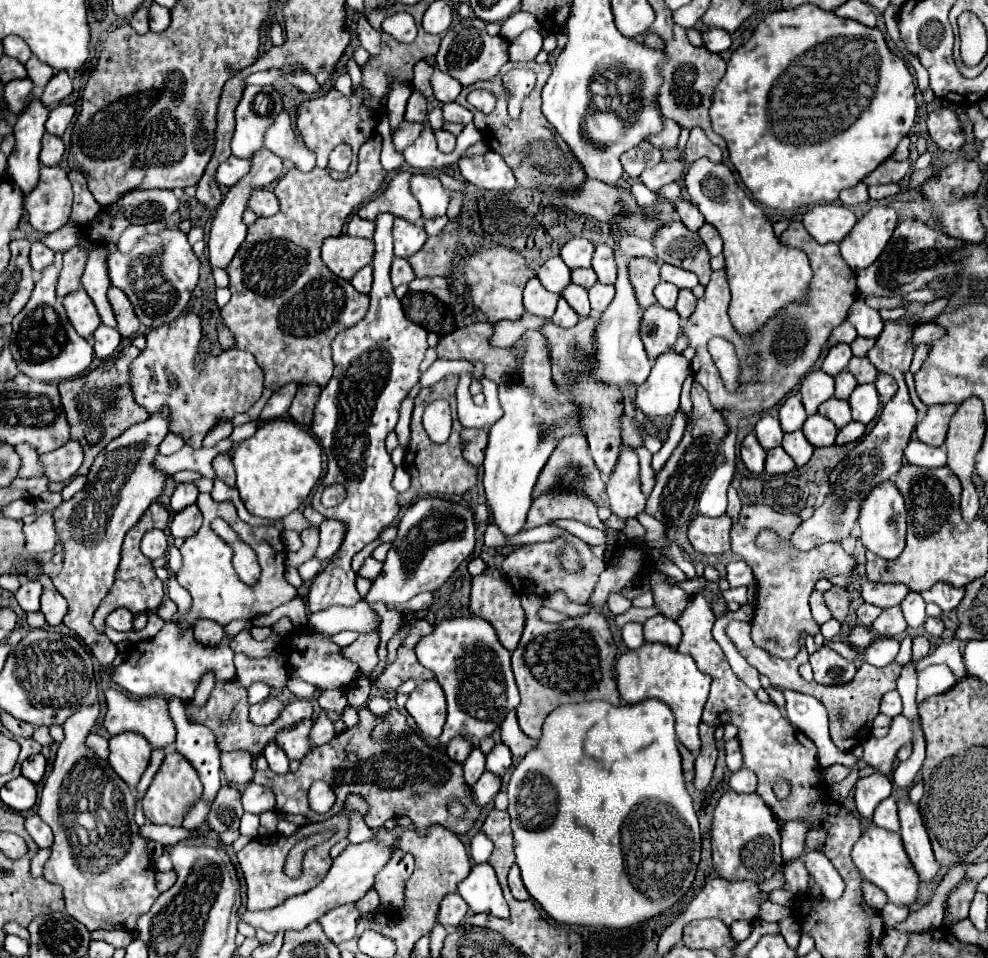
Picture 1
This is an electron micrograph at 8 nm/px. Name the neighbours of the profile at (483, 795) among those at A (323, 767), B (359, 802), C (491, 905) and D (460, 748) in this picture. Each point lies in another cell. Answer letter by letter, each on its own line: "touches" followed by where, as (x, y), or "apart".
A: touches (473, 799)
B: apart
C: apart
D: apart

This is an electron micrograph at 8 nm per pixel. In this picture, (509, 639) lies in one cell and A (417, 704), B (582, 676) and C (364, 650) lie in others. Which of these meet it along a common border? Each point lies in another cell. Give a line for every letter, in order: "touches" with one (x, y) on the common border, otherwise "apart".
A: apart
B: touches (524, 624)
C: apart

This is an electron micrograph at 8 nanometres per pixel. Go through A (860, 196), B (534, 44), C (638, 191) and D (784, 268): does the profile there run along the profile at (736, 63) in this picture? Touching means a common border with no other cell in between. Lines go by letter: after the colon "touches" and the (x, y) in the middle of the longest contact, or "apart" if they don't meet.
A: touches (847, 188)
B: apart
C: apart
D: touches (752, 196)

